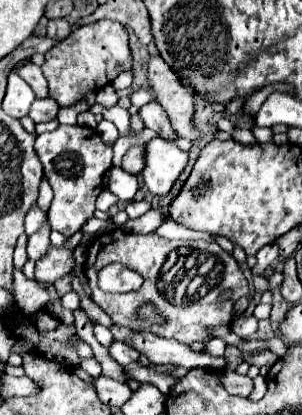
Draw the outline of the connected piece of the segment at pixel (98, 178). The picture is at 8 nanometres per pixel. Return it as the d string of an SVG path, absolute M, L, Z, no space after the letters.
M60 125L56 131L36 137L36 153L54 189L54 199L48 209L48 221L52 229L70 237L82 229L86 219L94 215L96 197L104 189L104 173L112 167L112 147L106 145L90 127Z

